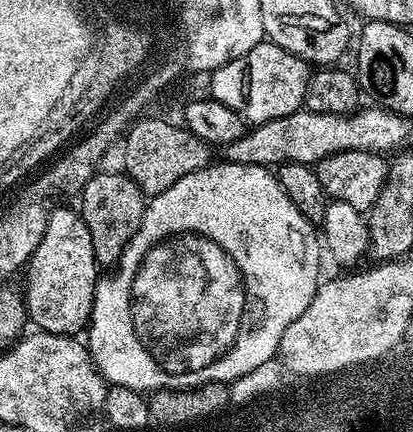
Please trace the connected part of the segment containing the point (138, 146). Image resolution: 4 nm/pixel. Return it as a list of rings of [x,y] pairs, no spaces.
[[[146,117],[129,126],[125,134],[126,150],[122,153],[124,172],[140,187],[147,199],[160,195],[172,187],[172,183],[180,183],[184,175],[192,175],[196,171],[211,164],[211,146],[204,139],[197,137],[185,124],[173,125],[162,117]]]

